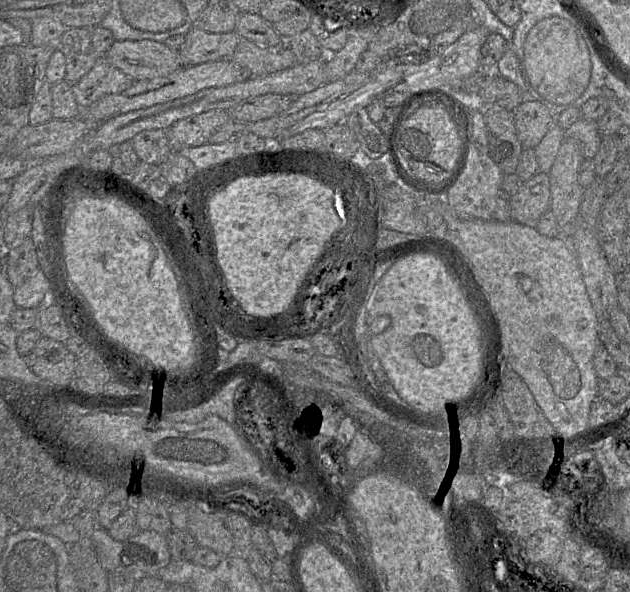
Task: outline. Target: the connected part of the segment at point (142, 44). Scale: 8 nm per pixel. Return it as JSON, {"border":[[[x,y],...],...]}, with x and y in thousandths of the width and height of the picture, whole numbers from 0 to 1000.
{"border":[[[183,68],[165,95],[211,137],[263,130],[290,113],[283,86],[243,68]]]}

